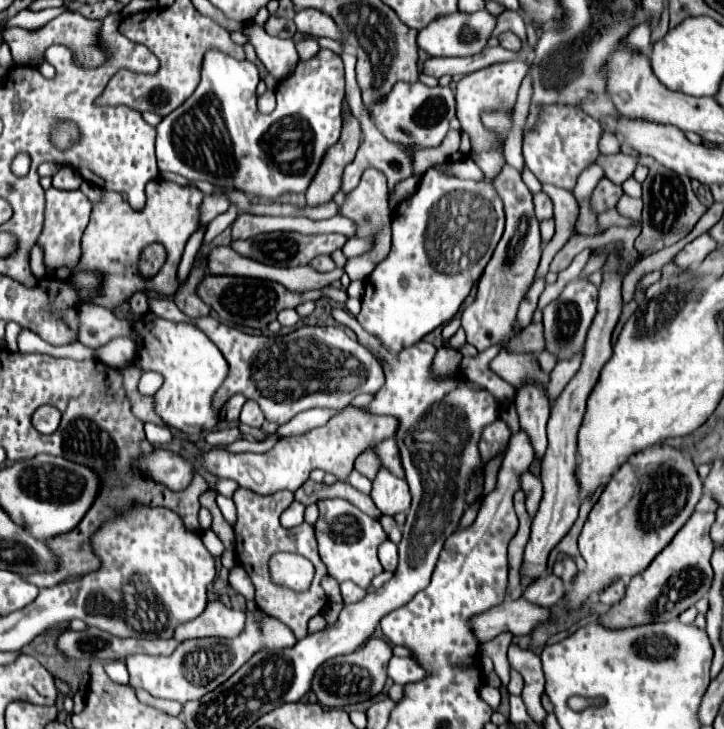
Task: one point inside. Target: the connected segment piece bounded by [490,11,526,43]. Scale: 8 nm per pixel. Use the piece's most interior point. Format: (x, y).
(509, 20)

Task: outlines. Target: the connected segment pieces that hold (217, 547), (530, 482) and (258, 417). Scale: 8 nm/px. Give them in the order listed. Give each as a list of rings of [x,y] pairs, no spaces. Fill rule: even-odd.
[[[202,531],[202,541],[204,541],[206,549],[210,551],[210,555],[212,555],[214,559],[220,559],[220,555],[222,555],[222,551],[224,551],[224,545],[222,545],[222,541],[216,537],[216,533],[214,533],[214,531]]]
[[[530,471],[520,475],[520,489],[526,493],[526,509],[534,517],[540,505],[540,479],[534,477]]]
[[[246,401],[246,405],[242,407],[242,413],[240,413],[240,421],[250,427],[262,427],[266,419],[264,419],[264,413],[260,411],[260,405],[256,401]]]

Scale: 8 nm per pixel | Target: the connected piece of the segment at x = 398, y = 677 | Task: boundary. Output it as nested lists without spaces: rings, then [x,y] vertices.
[[[392,657],[388,665],[388,677],[400,685],[408,685],[424,679],[428,673],[412,657]]]

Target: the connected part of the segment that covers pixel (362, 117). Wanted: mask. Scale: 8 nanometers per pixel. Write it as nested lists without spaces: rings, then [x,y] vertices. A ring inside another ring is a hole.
[[[354,69],[346,71],[346,93],[352,93],[352,97],[348,97],[350,101],[350,109],[352,109],[352,115],[356,115],[358,123],[360,123],[360,129],[362,129],[362,143],[360,143],[360,149],[356,153],[356,159],[344,169],[344,175],[342,175],[342,191],[352,191],[352,187],[358,185],[358,179],[360,175],[368,169],[368,167],[374,167],[378,171],[382,171],[386,177],[388,177],[388,187],[392,189],[398,181],[406,179],[412,175],[412,157],[406,155],[406,151],[402,151],[398,145],[394,143],[388,143],[380,131],[374,127],[372,119],[368,117],[368,113],[364,111],[364,103],[360,99],[360,89],[358,89],[358,83],[356,83],[356,75],[354,75]]]

